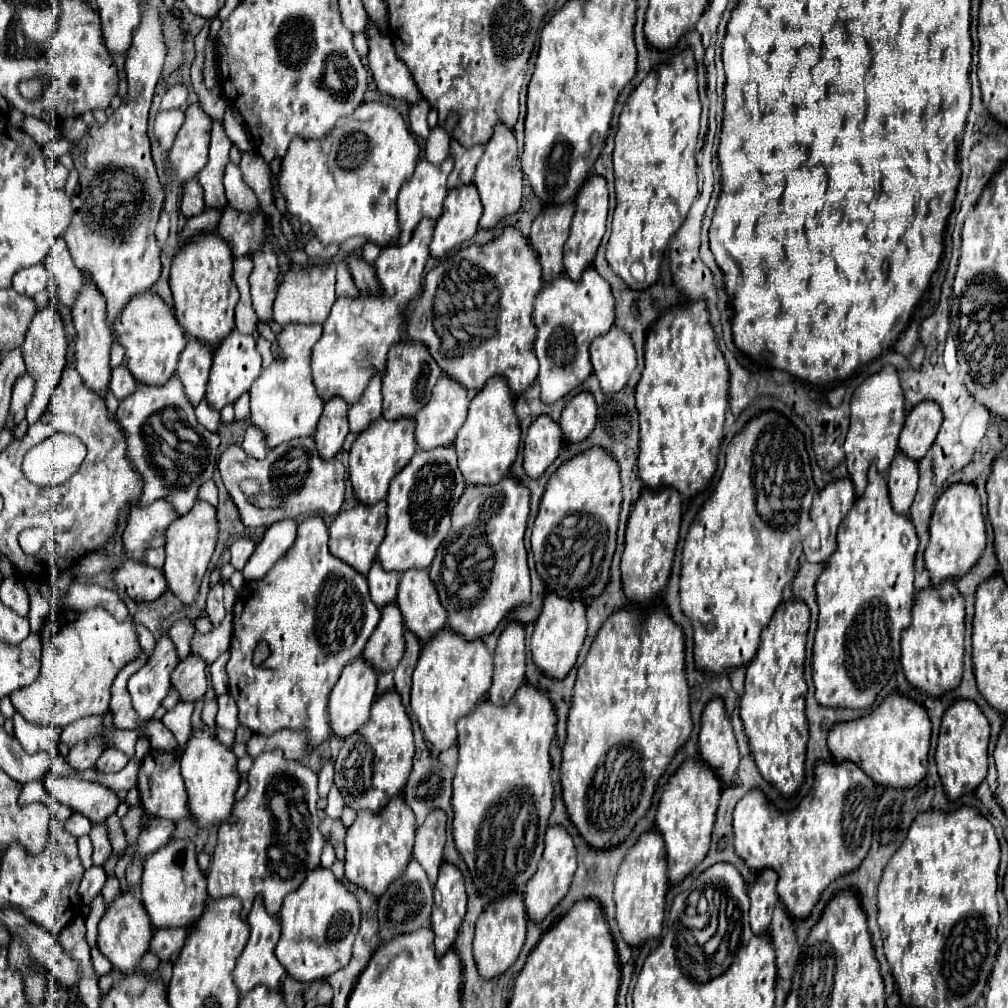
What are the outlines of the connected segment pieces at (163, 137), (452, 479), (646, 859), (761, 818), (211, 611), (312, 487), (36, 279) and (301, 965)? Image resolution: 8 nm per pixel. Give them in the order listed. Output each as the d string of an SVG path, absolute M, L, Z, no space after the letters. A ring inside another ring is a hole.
M165 110L165 112L159 112L157 118L155 118L155 136L159 140L159 146L163 152L167 152L179 132L179 128L183 126L185 122L185 114L183 110Z
M439 446L433 450L417 450L409 464L391 480L387 494L389 530L379 546L377 560L389 572L403 572L409 568L427 568L439 544L451 526L451 508L465 490L463 474L457 466L457 452L453 446Z
M649 830L641 834L635 846L625 854L617 878L615 878L615 904L617 904L617 924L627 944L643 944L649 938L657 938L663 930L665 916L665 892L669 888L667 880L667 858L661 832Z
M815 762L815 782L811 788L811 794L801 800L801 804L791 812L781 812L775 808L773 802L767 800L767 796L757 788L751 790L751 794L745 794L733 812L733 844L735 852L745 860L745 864L751 870L763 870L773 868L779 874L777 882L777 894L781 902L785 904L785 910L793 918L807 918L819 900L821 892L839 876L855 870L863 858L869 852L871 846L871 834L873 834L873 814L879 802L879 794L883 788L879 788L867 774L853 762Z
M215 584L213 590L209 590L207 594L207 608L205 608L211 626L219 626L225 618L225 608L223 608L223 586Z
M311 436L305 438L295 438L289 440L281 446L275 446L267 452L265 460L255 460L243 452L243 448L231 446L221 454L219 460L219 472L223 478L225 488L233 496L233 502L239 508L241 520L249 528L259 528L259 526L271 526L279 520L293 518L301 522L307 518L311 512L323 512L327 516L339 514L343 506L343 496L345 496L345 468L339 460L323 460L317 454L315 442ZM253 478L261 486L261 494L275 494L277 498L283 500L279 508L259 508L255 504L257 494L245 494L241 490L241 482Z
M37 264L25 270L19 270L13 276L13 290L17 290L23 296L35 296L43 288L47 288L51 282L51 276L45 268L45 264Z
M317 868L305 882L283 900L281 906L281 940L275 948L277 960L287 974L299 982L325 980L351 960L355 936L359 932L359 902L329 868Z

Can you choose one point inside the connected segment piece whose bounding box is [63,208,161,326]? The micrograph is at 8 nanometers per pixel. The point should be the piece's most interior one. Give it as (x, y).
(128, 264)

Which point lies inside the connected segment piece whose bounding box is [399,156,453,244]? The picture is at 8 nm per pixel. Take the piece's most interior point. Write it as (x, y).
(422, 195)

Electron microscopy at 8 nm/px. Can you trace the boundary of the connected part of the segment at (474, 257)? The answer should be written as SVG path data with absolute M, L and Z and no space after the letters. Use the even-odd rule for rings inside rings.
M505 226L503 232L489 244L485 246L469 244L427 272L423 286L425 314L421 298L417 298L409 310L409 322L405 326L407 336L411 340L425 342L425 346L429 348L431 356L441 366L441 370L447 372L451 378L455 378L467 390L481 390L491 376L499 374L509 382L511 392L519 396L523 390L527 390L531 382L535 382L539 370L539 362L533 354L533 338L537 332L533 326L533 300L541 290L541 286L543 280L537 254L529 250L527 238L517 228ZM437 312L441 316L439 336L435 330Z

